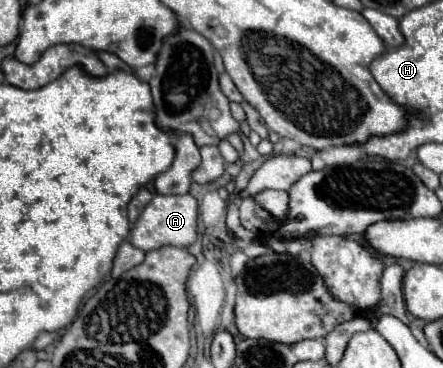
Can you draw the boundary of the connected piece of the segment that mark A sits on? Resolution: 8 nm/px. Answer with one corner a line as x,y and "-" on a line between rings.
155,195
139,215
133,231
131,245
141,251
153,251
163,245
189,247
197,239
197,201
191,195

